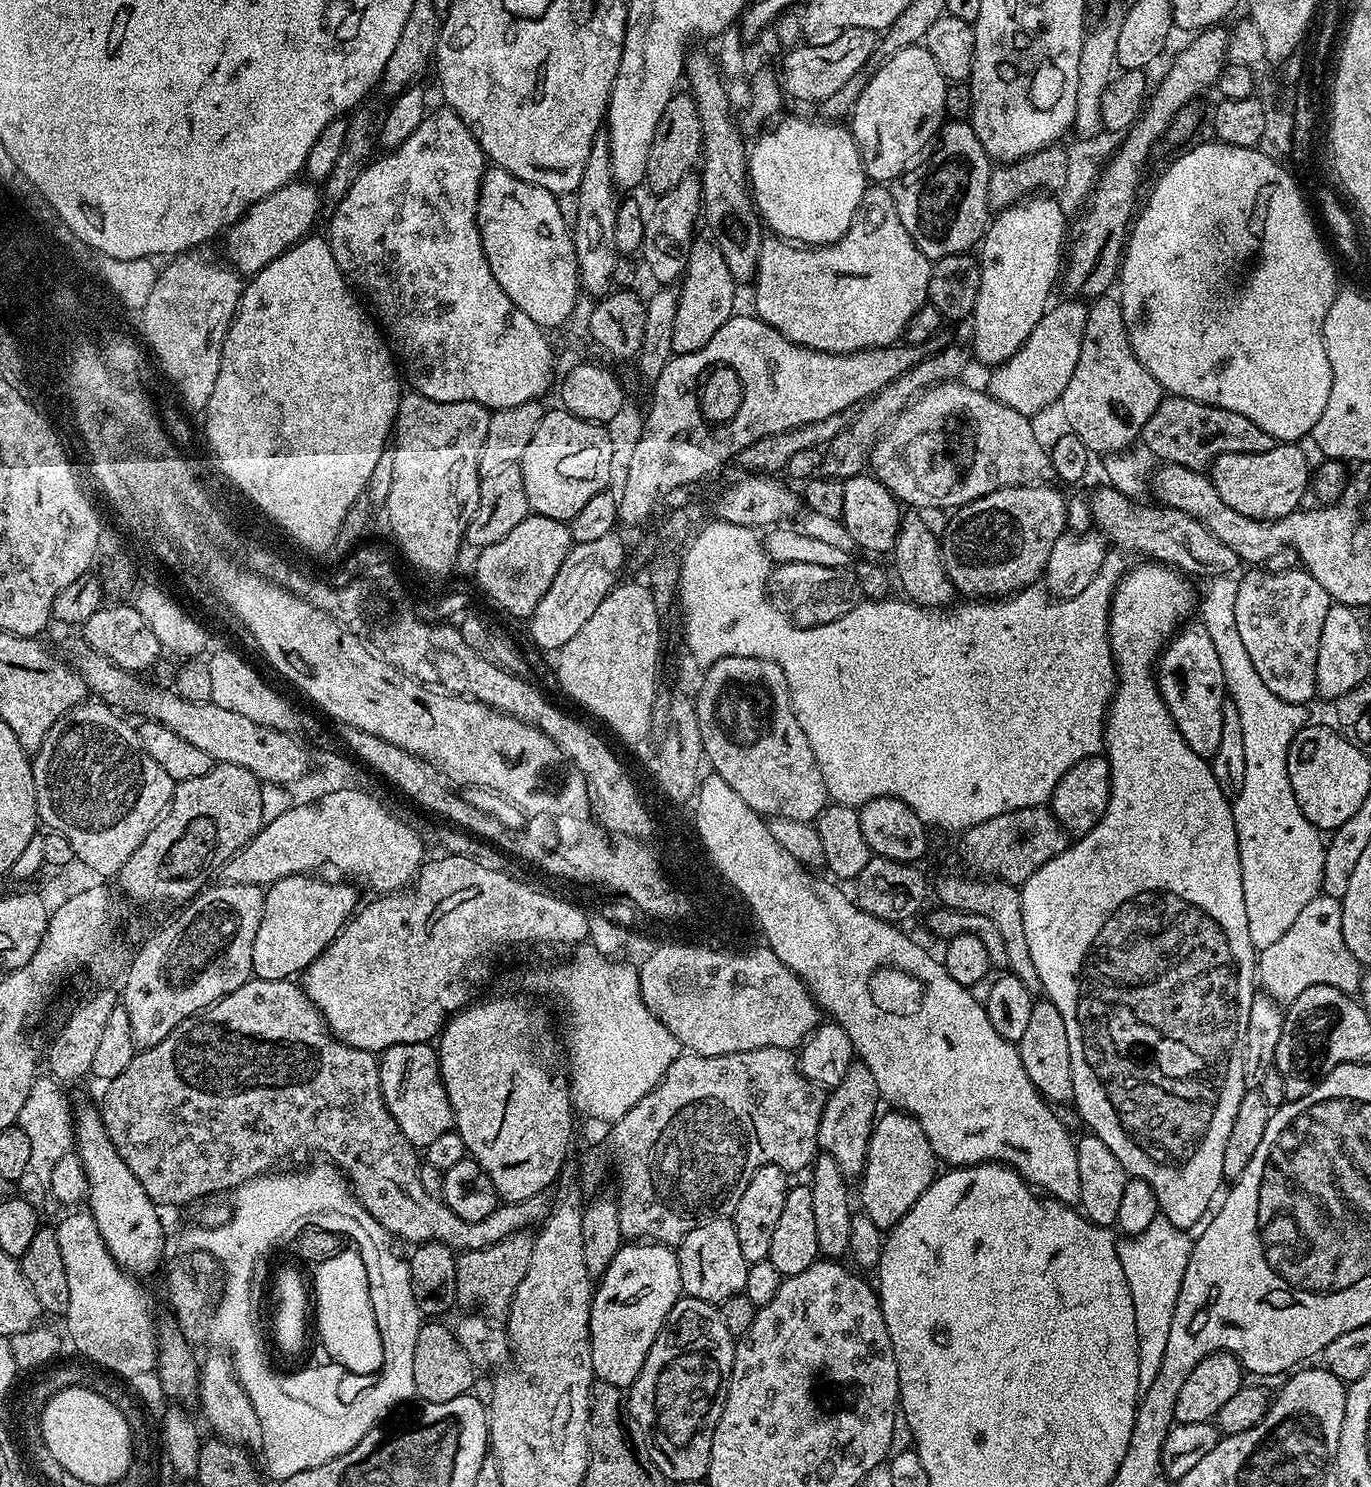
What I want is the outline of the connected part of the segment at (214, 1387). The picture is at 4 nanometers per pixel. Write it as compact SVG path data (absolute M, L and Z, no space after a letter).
M212 1350L199 1365L198 1400L200 1396L200 1412L208 1419L215 1435L221 1440L237 1444L249 1450L262 1449L262 1422L258 1422L258 1414L254 1410L254 1402L246 1394L244 1387L238 1382L232 1361L223 1351Z

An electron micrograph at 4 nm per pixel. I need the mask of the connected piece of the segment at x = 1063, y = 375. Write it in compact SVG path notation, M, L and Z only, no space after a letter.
M1076 298L1065 299L1065 304L1049 307L1038 326L1026 338L1026 342L1018 349L1005 364L997 364L991 369L992 377L988 380L986 391L998 402L1010 406L1018 414L1029 418L1036 418L1039 412L1044 412L1048 407L1055 405L1066 390L1066 382L1070 382L1070 374L1074 374L1074 366L1078 366L1078 354L1082 350L1082 334L1086 330L1086 314L1088 304Z

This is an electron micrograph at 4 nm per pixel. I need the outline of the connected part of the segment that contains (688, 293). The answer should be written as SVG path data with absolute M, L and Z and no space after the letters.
M697 239L688 249L687 267L678 284L673 353L693 352L706 346L706 342L710 342L710 338L714 338L714 334L718 334L718 330L722 330L724 323L734 314L735 308L732 307L736 304L736 291L738 285L730 274L730 266L726 266L726 258L722 258L711 239Z

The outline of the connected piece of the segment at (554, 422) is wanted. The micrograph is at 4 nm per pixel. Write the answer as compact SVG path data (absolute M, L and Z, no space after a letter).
M563 410L545 411L519 462L528 507L535 515L567 522L594 494L611 485L608 483L612 480L612 440L608 430L603 424L593 424Z

